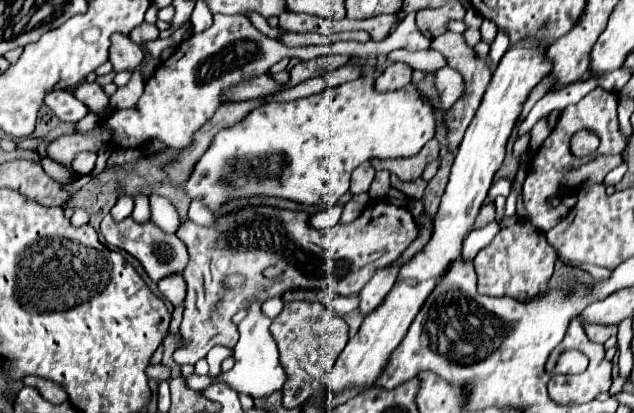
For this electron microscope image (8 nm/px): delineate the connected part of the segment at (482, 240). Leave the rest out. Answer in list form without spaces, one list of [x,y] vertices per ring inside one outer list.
[[[497,221],[489,223],[489,225],[483,227],[483,229],[471,231],[471,233],[465,237],[465,241],[463,241],[463,259],[465,259],[465,261],[471,261],[471,259],[495,237],[497,231],[499,231],[499,223],[497,223]]]

